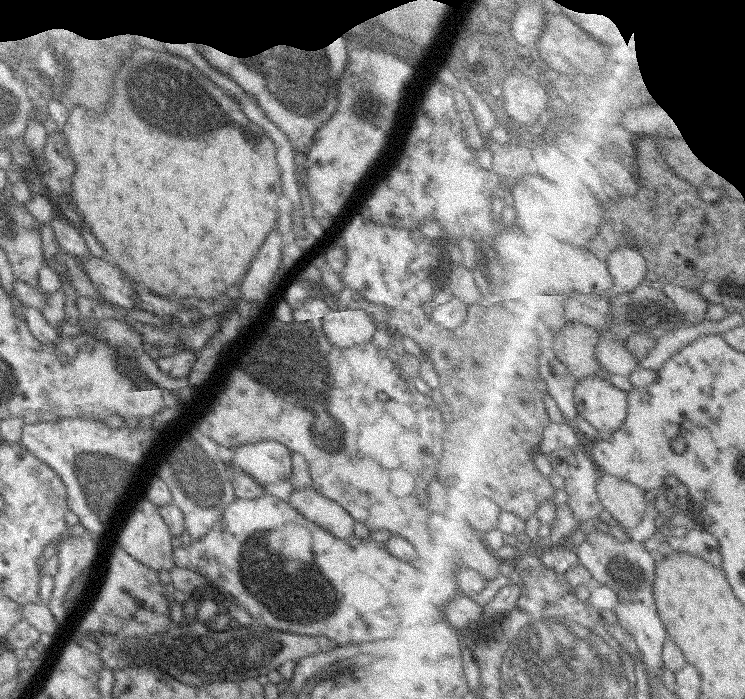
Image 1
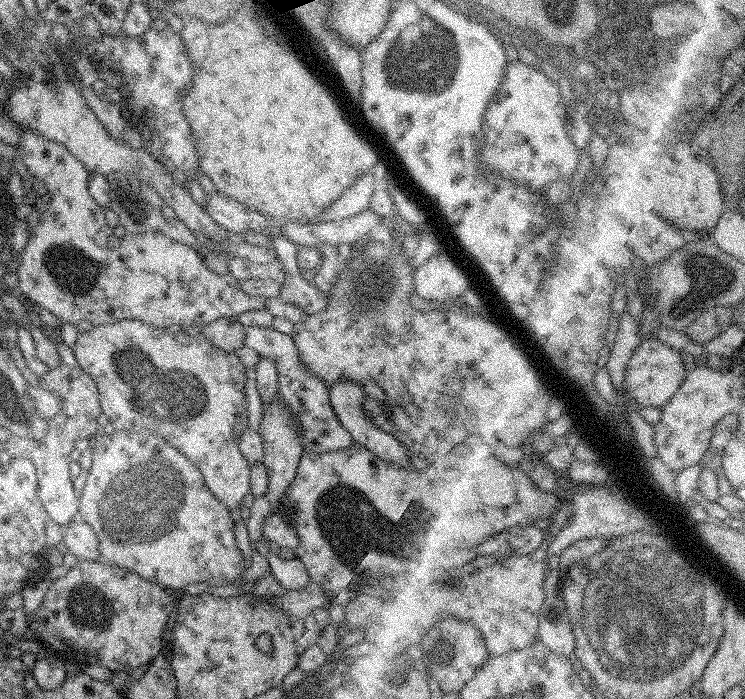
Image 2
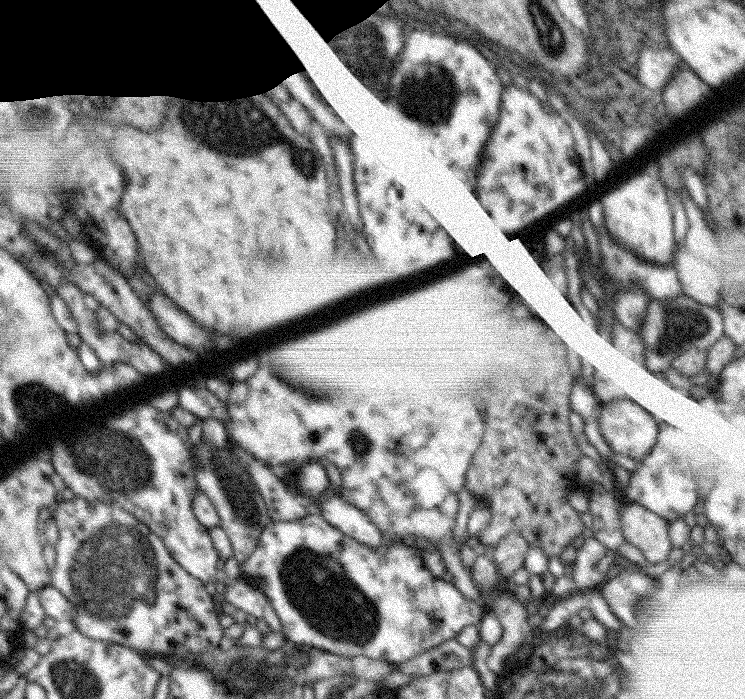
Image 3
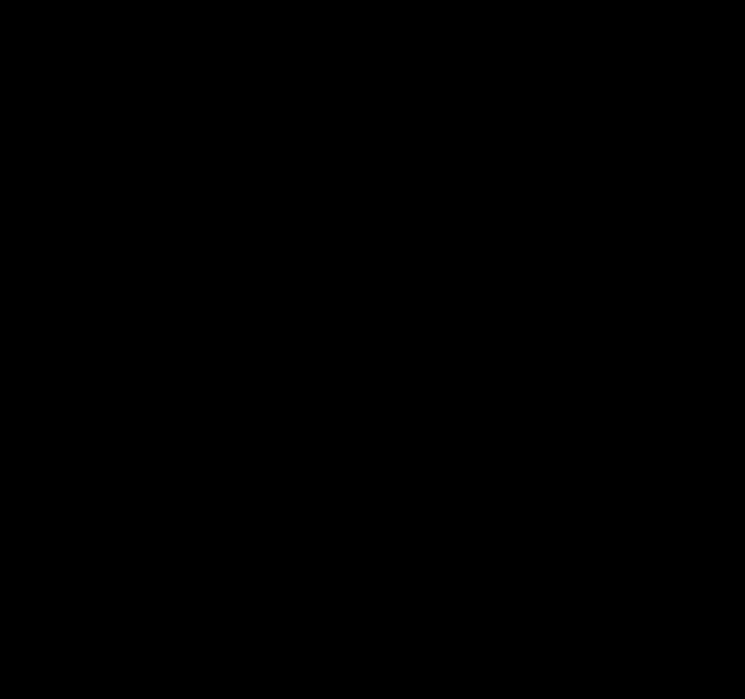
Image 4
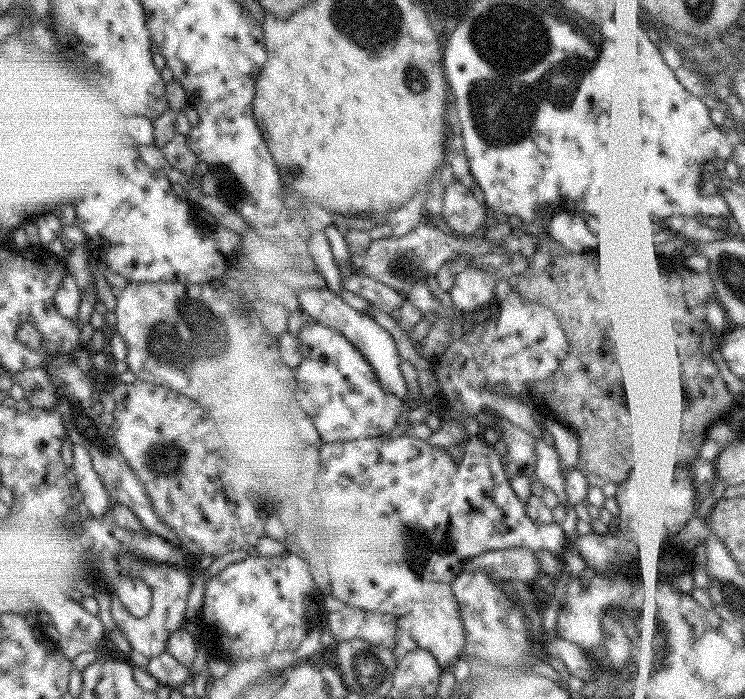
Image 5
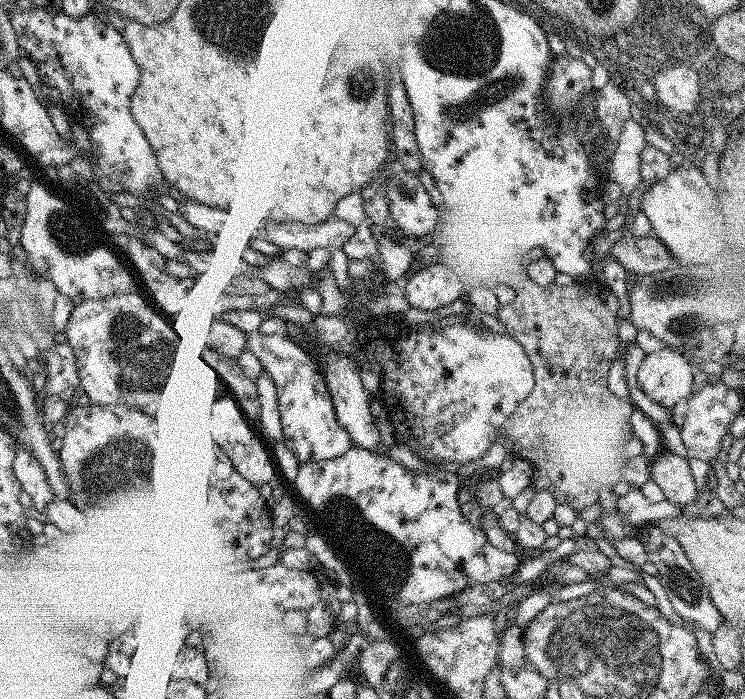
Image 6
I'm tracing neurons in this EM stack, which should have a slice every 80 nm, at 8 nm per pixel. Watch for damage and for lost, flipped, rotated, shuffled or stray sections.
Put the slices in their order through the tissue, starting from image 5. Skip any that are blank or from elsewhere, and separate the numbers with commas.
5, 6, 2, 3, 1

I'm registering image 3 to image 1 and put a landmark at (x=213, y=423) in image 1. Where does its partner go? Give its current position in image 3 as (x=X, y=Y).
(x=250, y=446)

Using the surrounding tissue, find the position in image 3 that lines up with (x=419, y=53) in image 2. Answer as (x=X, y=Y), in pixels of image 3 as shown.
(x=425, y=90)

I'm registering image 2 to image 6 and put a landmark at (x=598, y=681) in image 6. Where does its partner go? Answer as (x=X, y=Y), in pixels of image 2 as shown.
(x=635, y=637)

